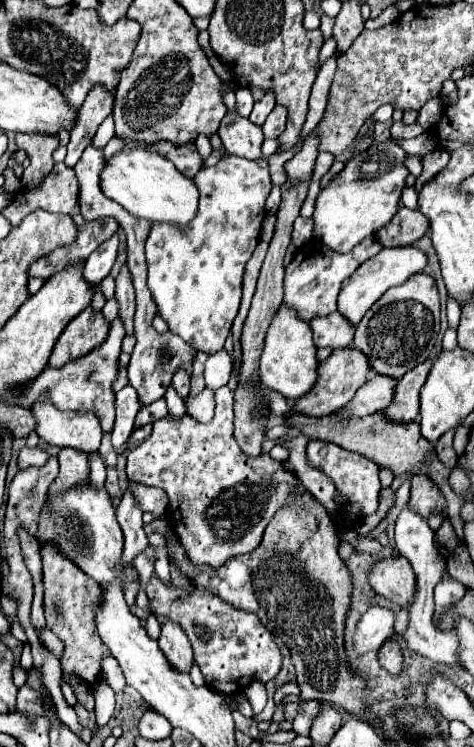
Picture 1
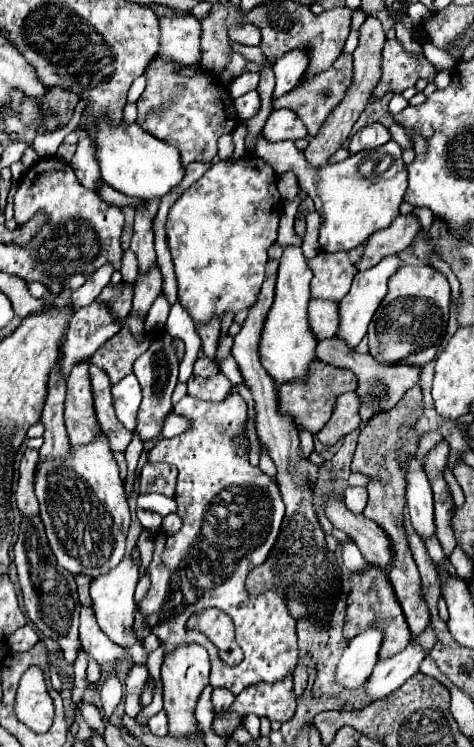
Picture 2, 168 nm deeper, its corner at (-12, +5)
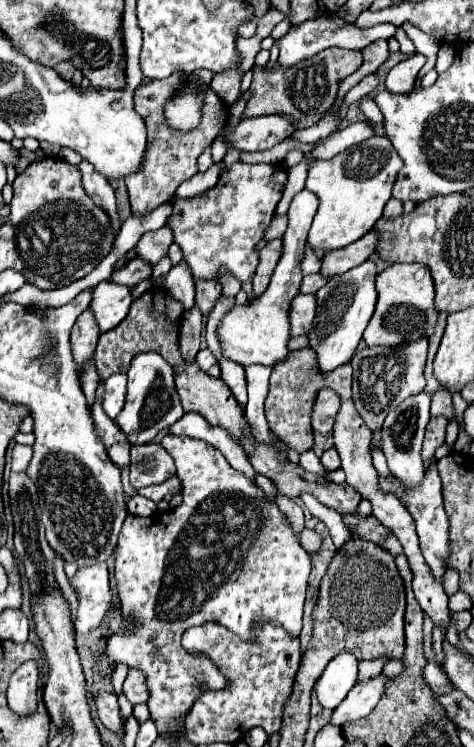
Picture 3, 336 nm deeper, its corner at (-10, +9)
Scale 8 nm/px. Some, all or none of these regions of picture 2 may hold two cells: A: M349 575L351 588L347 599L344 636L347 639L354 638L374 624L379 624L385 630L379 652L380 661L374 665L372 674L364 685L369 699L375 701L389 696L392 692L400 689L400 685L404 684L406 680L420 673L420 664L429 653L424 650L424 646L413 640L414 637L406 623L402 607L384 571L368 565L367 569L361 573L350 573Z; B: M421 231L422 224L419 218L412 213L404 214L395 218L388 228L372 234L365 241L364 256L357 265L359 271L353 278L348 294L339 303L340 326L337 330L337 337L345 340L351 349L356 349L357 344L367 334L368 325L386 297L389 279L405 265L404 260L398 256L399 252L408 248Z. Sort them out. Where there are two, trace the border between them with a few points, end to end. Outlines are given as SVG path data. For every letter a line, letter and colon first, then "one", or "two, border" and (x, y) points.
A: two, border (412, 639), (402, 651), (392, 657), (380, 660)
B: two, border (397, 255), (395, 253), (385, 255), (369, 268), (359, 271)

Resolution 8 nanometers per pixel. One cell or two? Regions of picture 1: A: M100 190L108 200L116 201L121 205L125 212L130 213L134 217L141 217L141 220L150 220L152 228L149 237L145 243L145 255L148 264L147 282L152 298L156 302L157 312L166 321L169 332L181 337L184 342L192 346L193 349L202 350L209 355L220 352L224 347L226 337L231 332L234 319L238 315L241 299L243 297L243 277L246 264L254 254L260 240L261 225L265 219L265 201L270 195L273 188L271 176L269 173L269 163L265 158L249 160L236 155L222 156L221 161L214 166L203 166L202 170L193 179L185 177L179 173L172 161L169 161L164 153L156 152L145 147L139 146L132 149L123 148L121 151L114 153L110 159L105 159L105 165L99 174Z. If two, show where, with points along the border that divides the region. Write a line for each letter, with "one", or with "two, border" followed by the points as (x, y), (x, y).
A: two, border (192, 179), (198, 192), (194, 216), (183, 225), (166, 222), (152, 224)

